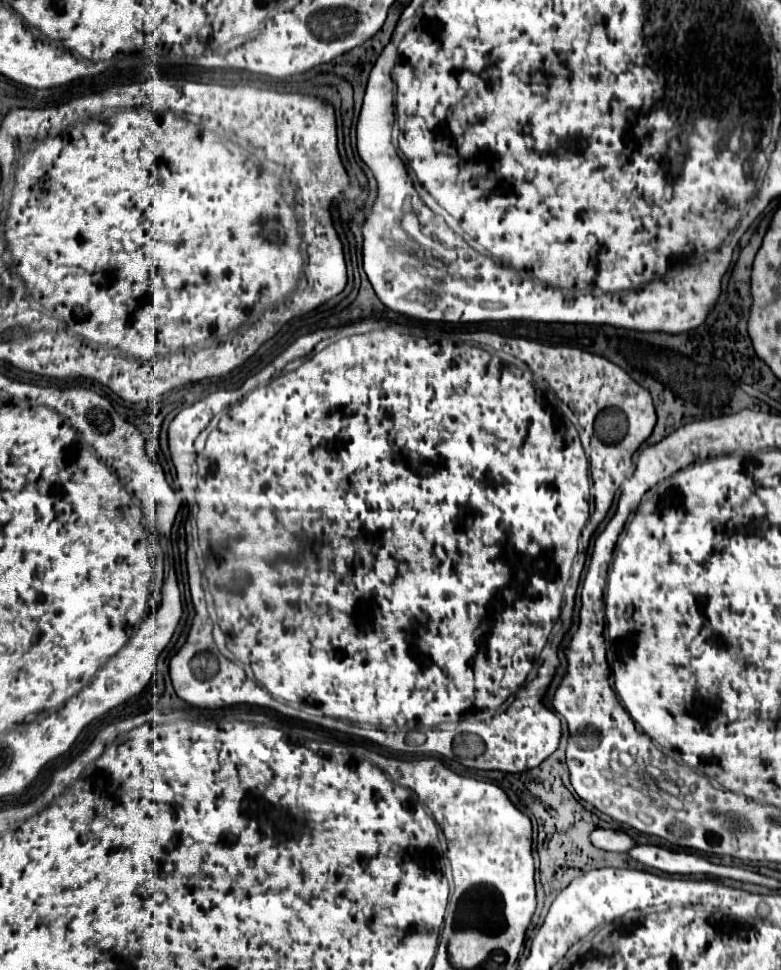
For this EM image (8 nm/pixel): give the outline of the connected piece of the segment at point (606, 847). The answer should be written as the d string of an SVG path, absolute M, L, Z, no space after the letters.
M595 829L591 833L591 841L595 847L603 851L617 851L617 853L629 853L633 847L637 847L637 841L621 829Z

